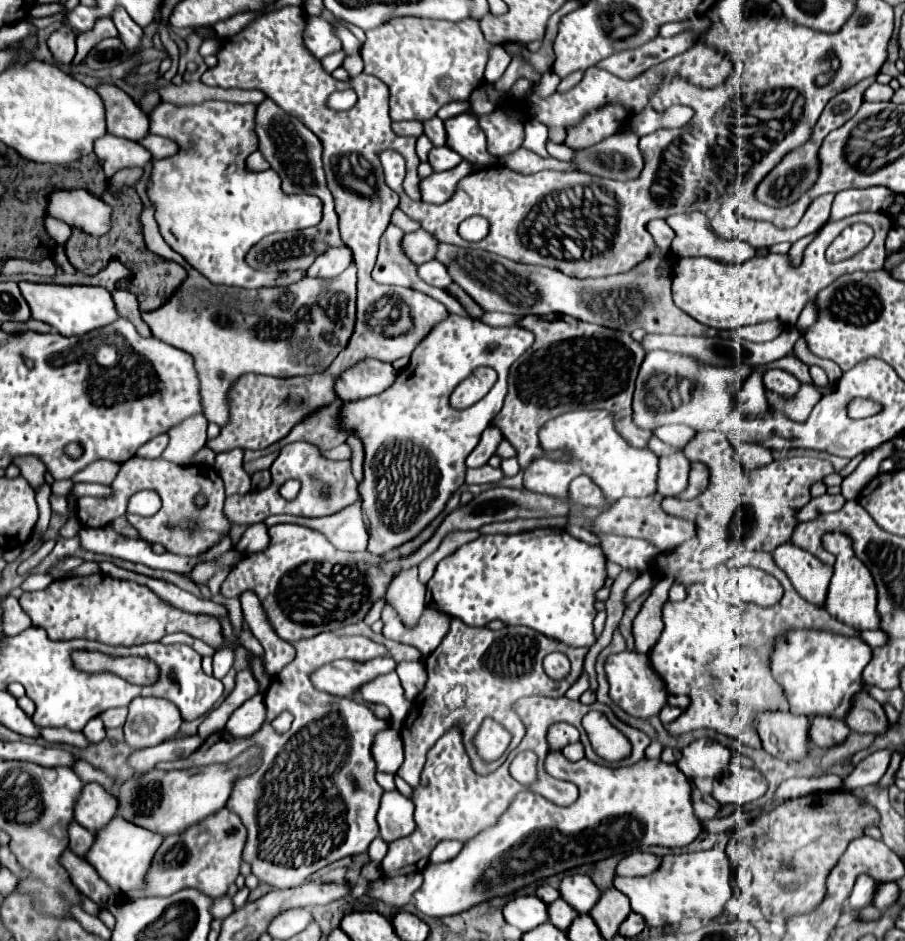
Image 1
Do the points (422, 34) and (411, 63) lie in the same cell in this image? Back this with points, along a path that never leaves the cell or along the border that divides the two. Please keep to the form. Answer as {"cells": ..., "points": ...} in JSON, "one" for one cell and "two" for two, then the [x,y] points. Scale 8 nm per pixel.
{"cells":"one","points":[[405,57]]}

